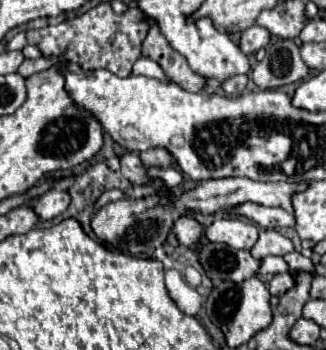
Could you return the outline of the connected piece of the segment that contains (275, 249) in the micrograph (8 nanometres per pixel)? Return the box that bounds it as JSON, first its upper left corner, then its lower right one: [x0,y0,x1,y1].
[251,230,293,260]

